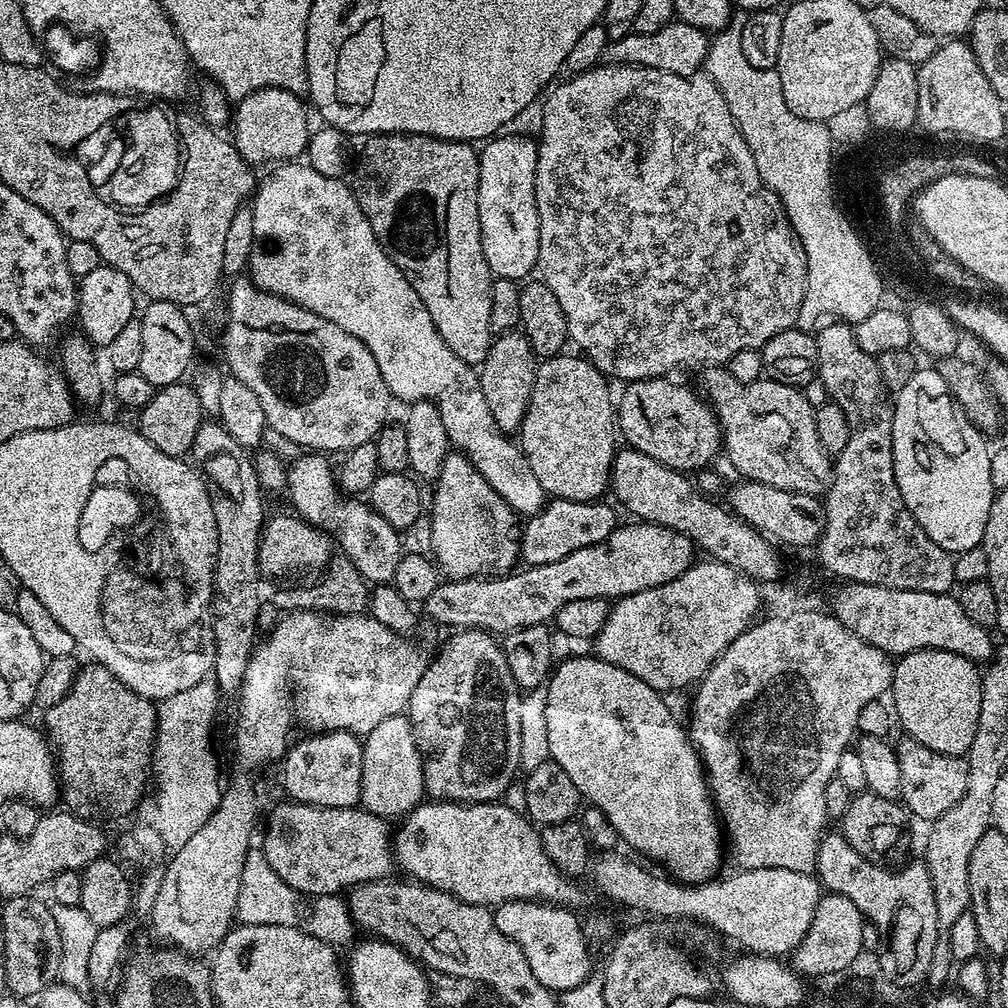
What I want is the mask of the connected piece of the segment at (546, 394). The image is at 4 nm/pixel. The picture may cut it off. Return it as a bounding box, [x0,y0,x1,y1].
[518,354,618,502]

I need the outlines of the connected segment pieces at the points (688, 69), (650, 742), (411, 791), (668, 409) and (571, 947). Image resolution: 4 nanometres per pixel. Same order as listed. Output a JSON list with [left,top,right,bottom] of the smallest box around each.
[[600,18,709,76],[544,654,722,884],[360,715,425,818],[616,377,723,474],[494,900,592,994]]

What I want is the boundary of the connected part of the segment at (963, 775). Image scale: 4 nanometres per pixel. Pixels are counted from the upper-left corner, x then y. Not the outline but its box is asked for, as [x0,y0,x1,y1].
[895,738,968,822]

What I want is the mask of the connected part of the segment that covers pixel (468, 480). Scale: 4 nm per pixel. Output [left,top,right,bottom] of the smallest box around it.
[430,450,520,580]

